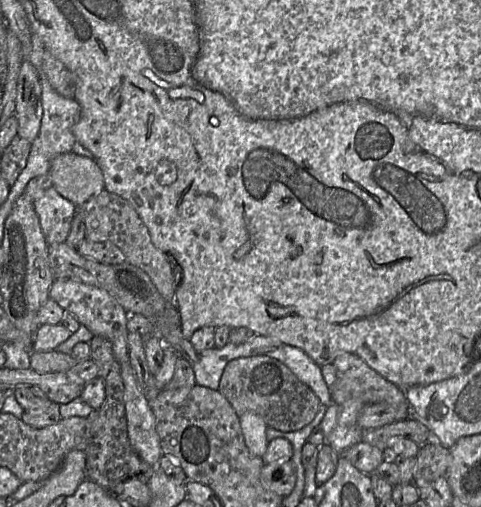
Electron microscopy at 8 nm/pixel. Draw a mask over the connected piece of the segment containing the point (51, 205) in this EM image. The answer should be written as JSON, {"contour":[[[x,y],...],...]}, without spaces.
{"contour":[[[54,187],[48,188],[33,202],[42,233],[49,245],[66,242],[76,205],[60,195]]]}

